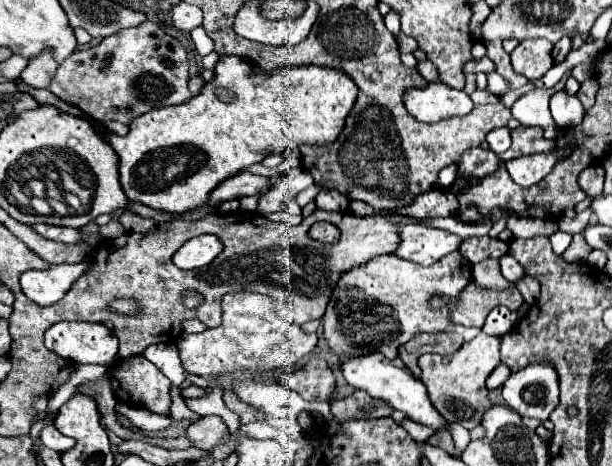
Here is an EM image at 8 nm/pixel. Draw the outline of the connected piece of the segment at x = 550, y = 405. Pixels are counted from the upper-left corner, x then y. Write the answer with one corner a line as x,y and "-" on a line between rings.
546,361
532,363
508,377
502,397
520,417
546,421
558,403
558,375

